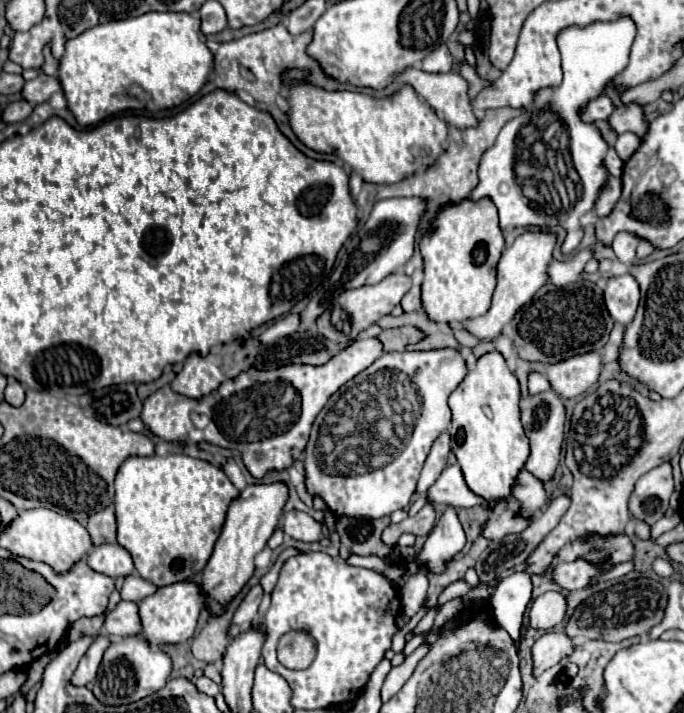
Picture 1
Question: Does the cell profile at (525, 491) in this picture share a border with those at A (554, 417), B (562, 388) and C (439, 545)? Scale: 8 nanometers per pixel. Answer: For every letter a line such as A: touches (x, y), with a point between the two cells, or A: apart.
A: touches (534, 474)
B: apart
C: apart

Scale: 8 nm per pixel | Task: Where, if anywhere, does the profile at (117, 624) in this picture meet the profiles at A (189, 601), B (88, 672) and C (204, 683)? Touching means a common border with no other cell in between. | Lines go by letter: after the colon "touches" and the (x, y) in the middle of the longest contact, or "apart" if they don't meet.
A: touches (139, 619)
B: touches (107, 633)
C: apart

